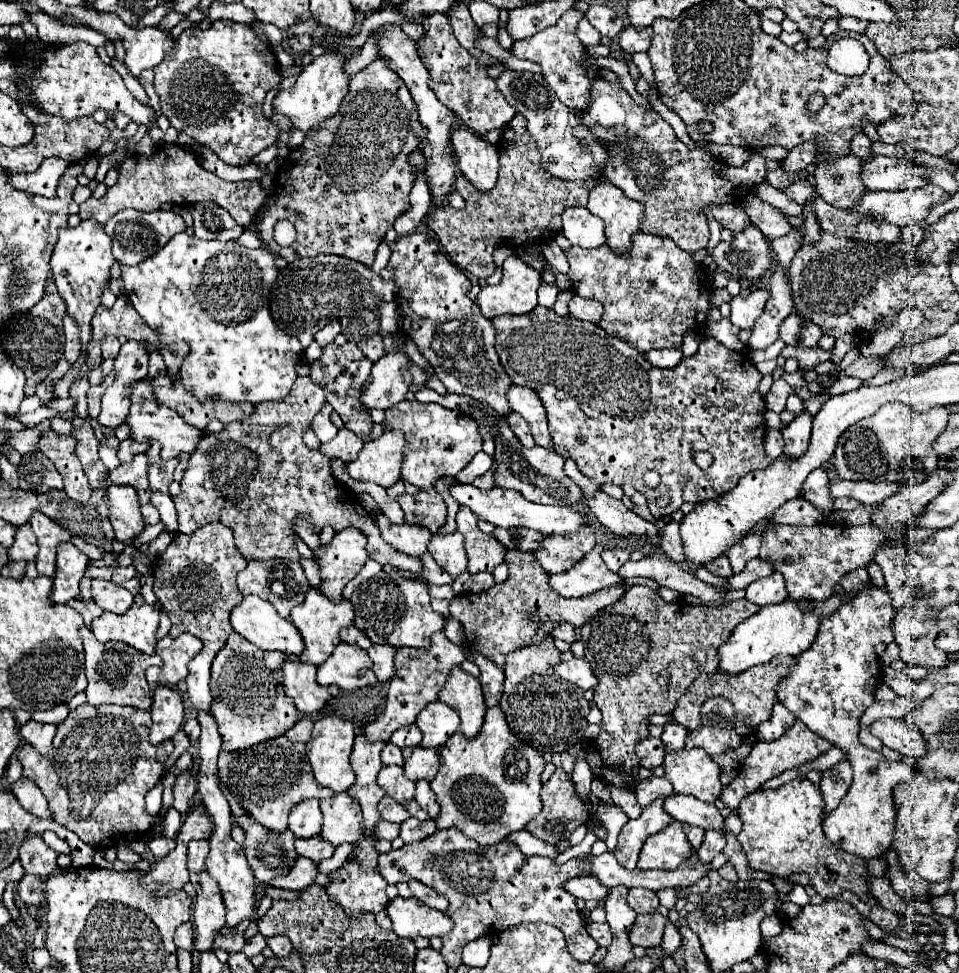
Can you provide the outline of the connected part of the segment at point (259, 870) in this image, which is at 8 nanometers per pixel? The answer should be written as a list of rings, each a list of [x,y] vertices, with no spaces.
[[[219,780],[219,786],[221,786],[221,792],[225,794],[229,806],[231,806],[231,814],[237,818],[237,826],[245,832],[245,842],[243,842],[243,852],[247,856],[247,862],[249,862],[249,868],[255,876],[257,882],[263,882],[267,884],[271,878],[275,876],[281,876],[281,874],[287,874],[289,872],[289,866],[293,866],[293,862],[297,860],[297,852],[295,852],[295,836],[293,832],[285,830],[285,832],[275,832],[275,830],[269,830],[265,826],[261,826],[259,822],[255,822],[243,808],[241,804],[233,798],[233,794],[225,788],[225,784]]]

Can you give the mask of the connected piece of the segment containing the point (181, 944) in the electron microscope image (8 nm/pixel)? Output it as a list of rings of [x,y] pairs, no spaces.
[[[185,922],[175,930],[175,944],[177,948],[185,948],[193,952],[193,924]]]

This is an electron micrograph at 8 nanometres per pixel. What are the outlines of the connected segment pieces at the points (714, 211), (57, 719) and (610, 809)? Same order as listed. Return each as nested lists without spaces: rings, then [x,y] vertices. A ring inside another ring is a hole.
[[[707,204],[701,214],[709,220],[717,220],[723,228],[729,228],[731,232],[743,230],[745,224],[749,222],[745,210],[741,210],[741,204],[725,204],[725,206],[717,206],[717,204]]]
[[[61,704],[61,706],[53,706],[45,712],[35,712],[33,714],[33,720],[37,722],[47,722],[47,724],[61,724],[69,714],[69,706],[67,704]]]
[[[601,804],[599,806],[599,818],[601,818],[601,822],[603,822],[603,826],[607,828],[607,832],[609,832],[609,836],[607,836],[607,846],[609,846],[609,852],[613,852],[615,850],[615,846],[617,846],[617,836],[619,836],[619,832],[621,832],[621,828],[627,824],[627,816],[617,808],[617,806],[605,806],[605,804]]]

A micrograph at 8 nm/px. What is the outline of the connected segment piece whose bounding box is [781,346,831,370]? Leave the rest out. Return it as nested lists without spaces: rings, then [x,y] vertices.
[[[785,346],[781,352],[785,358],[795,358],[799,362],[799,368],[809,368],[813,370],[817,362],[827,362],[831,358],[831,352],[821,350],[821,348],[795,348],[795,346]]]

